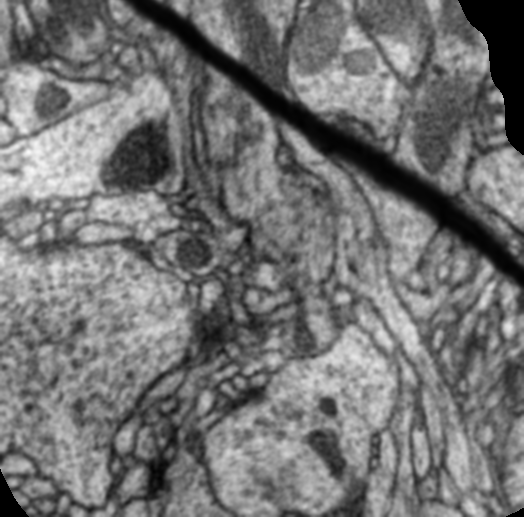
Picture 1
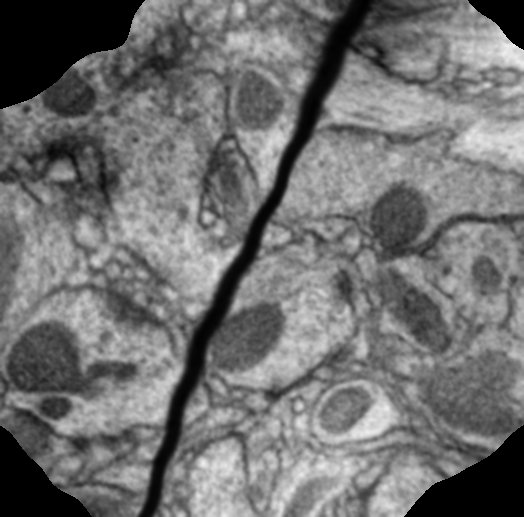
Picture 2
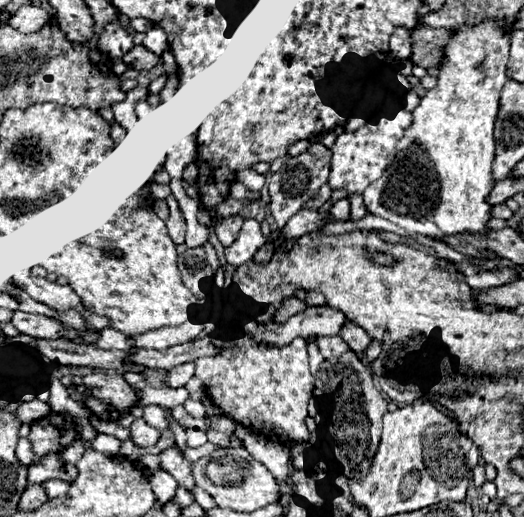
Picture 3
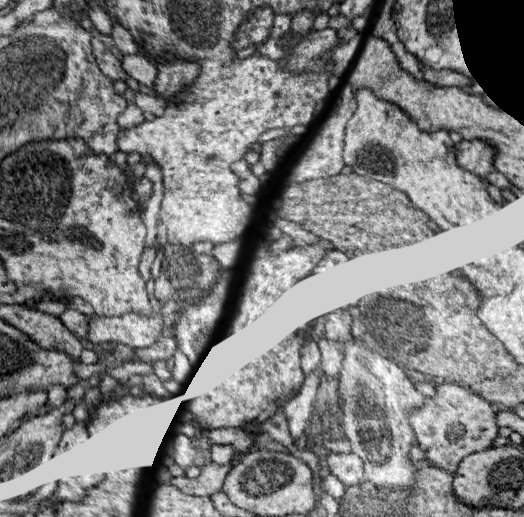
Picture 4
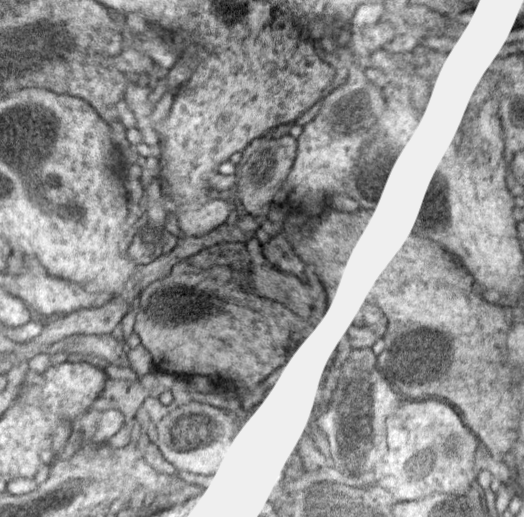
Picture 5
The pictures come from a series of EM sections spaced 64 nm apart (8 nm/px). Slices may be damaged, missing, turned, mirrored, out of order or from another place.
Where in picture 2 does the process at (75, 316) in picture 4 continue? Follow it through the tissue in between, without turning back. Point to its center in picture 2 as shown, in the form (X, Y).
(145, 454)

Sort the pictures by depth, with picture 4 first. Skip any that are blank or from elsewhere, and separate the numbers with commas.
4, 2, 5, 3, 1

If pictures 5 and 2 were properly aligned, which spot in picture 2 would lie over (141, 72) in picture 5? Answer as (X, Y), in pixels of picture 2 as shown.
(65, 203)

